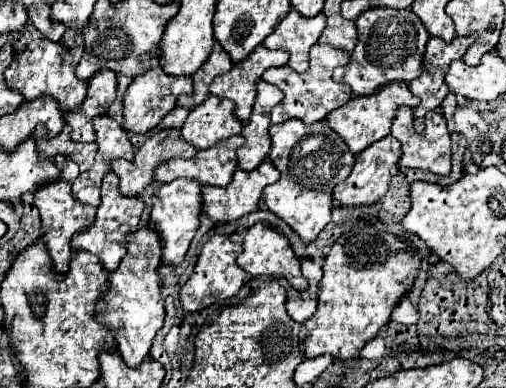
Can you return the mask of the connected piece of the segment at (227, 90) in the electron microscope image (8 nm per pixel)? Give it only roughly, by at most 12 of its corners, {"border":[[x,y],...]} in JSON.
{"border":[[259,45],[209,85],[235,103],[247,123],[255,85],[269,67],[287,65],[287,51]]}

